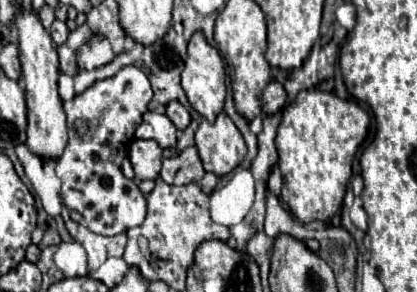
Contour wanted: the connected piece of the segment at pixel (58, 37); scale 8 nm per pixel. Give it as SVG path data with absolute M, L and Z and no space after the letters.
M54 19L52 27L50 27L50 35L52 35L54 45L62 45L62 43L68 39L68 33L70 33L70 31L68 31L66 23L60 21L60 19Z

